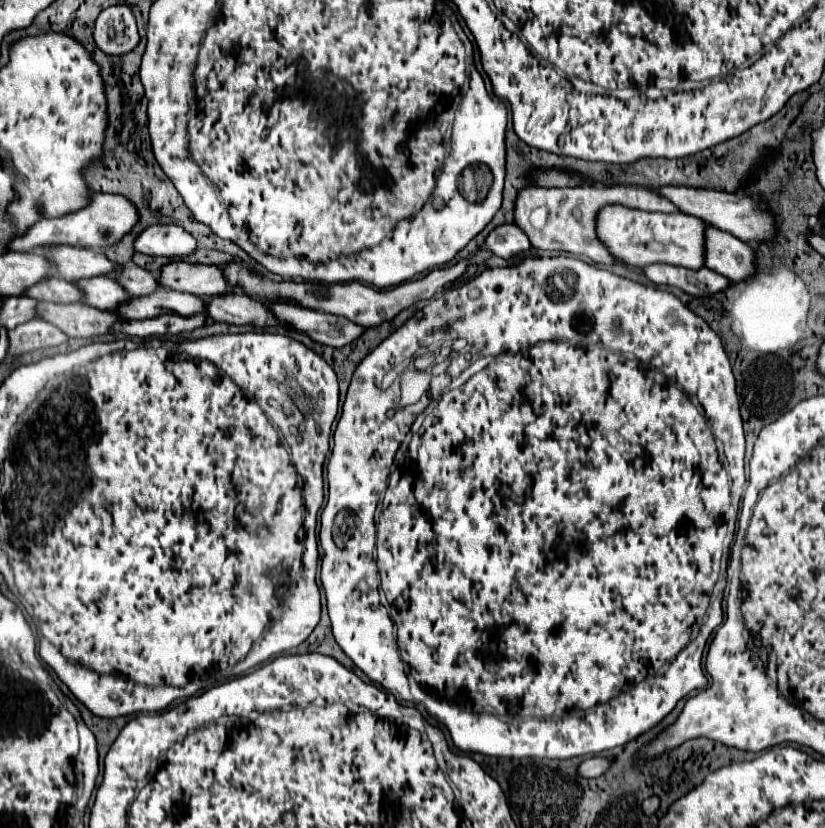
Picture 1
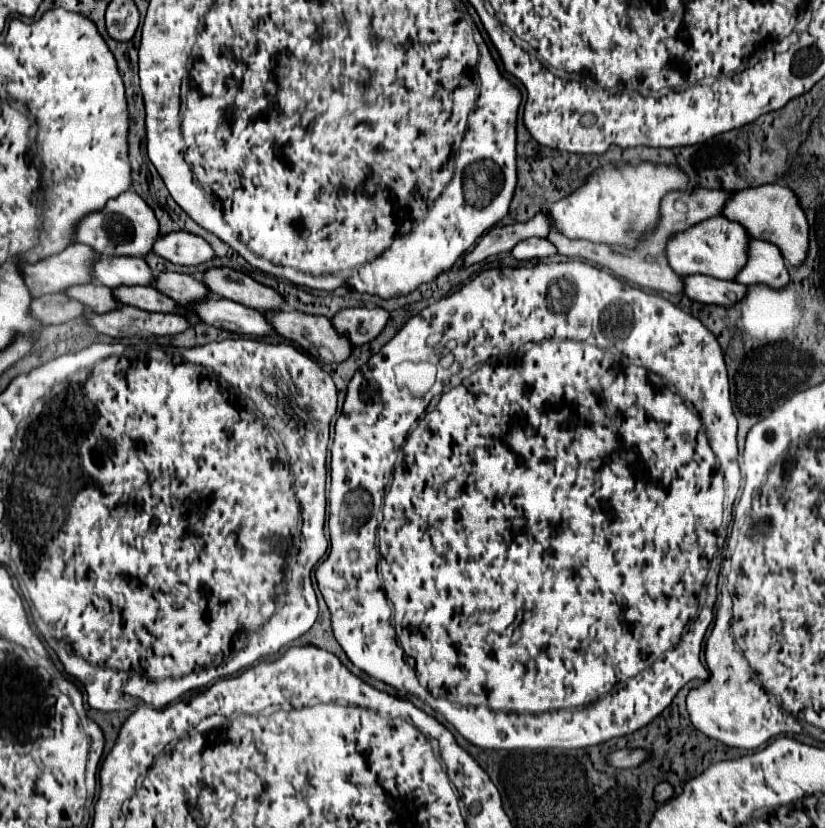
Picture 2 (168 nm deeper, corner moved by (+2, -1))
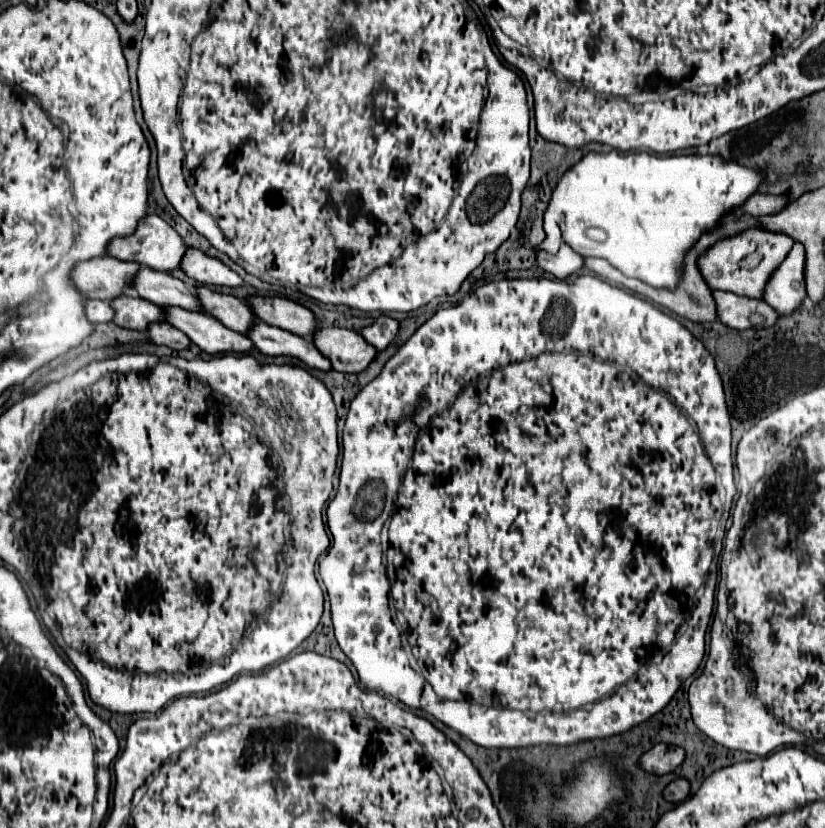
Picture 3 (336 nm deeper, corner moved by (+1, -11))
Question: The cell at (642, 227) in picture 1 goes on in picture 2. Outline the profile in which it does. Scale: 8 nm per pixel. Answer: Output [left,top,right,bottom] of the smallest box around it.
[665,216,749,280]

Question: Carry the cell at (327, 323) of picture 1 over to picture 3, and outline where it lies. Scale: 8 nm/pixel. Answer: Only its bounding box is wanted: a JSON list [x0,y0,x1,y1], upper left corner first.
[360,316,400,350]

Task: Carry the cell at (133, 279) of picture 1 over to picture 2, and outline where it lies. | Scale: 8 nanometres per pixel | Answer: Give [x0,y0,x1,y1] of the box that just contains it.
[153,272,209,304]

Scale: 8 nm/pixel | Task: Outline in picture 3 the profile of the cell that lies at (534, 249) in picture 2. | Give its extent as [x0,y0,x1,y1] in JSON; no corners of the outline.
[538,244,584,280]

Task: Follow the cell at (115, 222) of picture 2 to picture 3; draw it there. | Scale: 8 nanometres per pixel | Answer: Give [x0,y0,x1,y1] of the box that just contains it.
[110,214,186,272]

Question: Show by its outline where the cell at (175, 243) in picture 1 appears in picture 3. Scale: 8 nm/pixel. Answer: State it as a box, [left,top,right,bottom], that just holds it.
[182,248,242,286]

